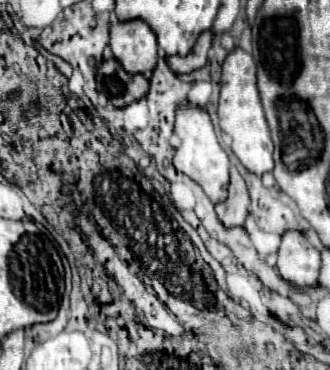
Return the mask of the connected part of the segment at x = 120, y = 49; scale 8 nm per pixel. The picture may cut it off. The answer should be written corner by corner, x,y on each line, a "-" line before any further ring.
125,21
111,27
111,49
113,57
131,75
155,69
157,63
157,37
145,21

